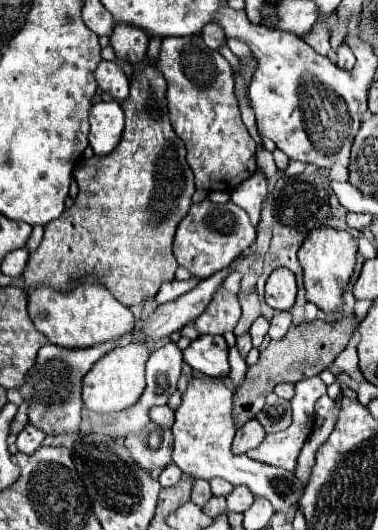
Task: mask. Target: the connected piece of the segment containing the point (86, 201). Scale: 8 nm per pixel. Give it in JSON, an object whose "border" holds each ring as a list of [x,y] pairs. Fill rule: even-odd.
{"border":[[[144,59],[142,67],[134,73],[130,81],[130,95],[120,103],[124,111],[124,133],[118,147],[104,157],[82,159],[74,169],[74,181],[78,183],[78,195],[74,205],[66,209],[58,219],[44,225],[44,239],[40,247],[30,255],[24,281],[26,287],[36,283],[50,285],[56,289],[70,289],[78,279],[92,275],[102,281],[102,285],[126,307],[138,305],[148,297],[154,297],[162,283],[172,281],[176,273],[176,259],[172,253],[174,231],[182,217],[190,209],[190,197],[194,189],[192,169],[186,163],[184,143],[174,133],[168,119],[166,105],[166,81],[158,71],[156,63]]]}

